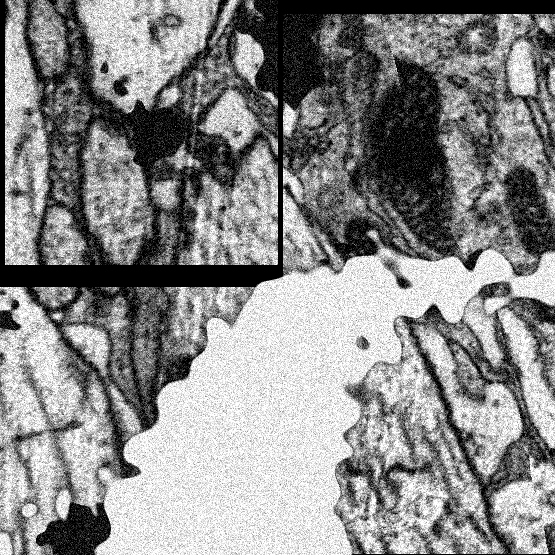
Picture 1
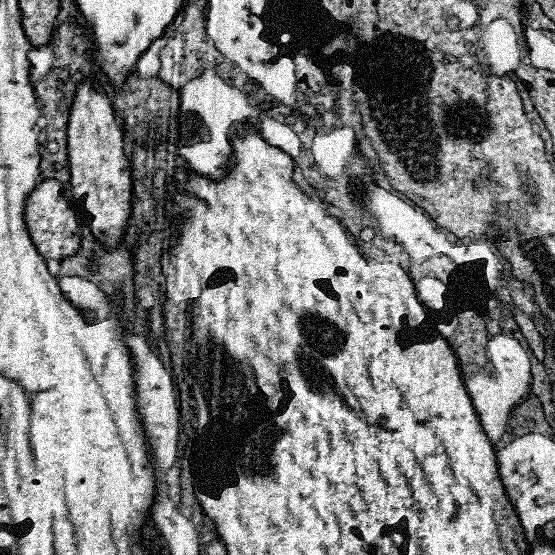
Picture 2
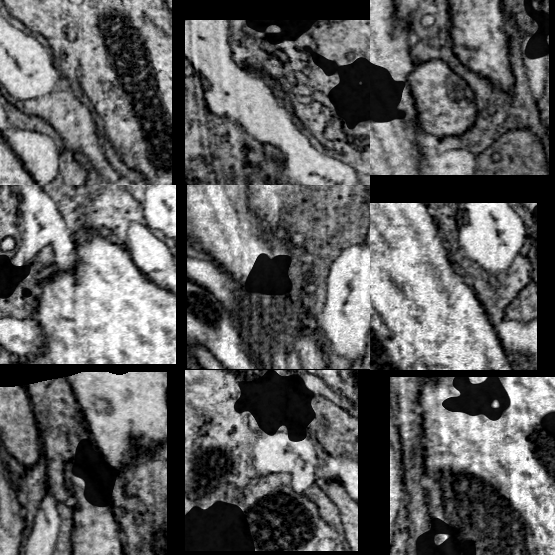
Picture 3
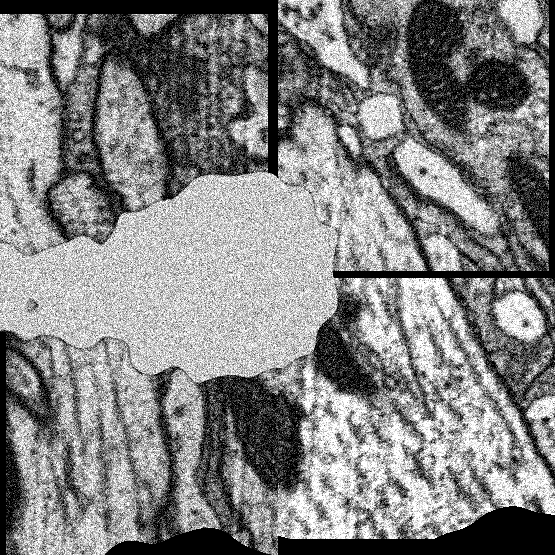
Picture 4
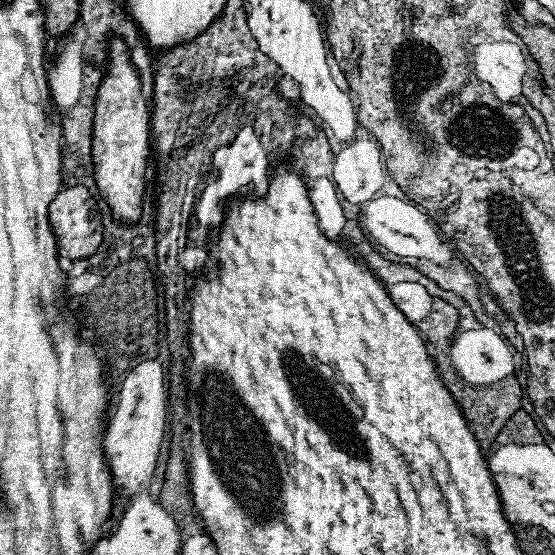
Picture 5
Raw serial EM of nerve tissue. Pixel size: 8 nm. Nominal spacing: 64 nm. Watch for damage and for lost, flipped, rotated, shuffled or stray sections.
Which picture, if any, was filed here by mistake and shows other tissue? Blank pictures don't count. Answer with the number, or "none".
none

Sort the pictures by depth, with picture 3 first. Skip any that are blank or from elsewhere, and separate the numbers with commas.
3, 5, 4, 2, 1

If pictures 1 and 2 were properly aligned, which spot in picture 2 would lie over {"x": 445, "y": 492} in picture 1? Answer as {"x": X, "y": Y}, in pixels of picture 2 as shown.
{"x": 456, "y": 449}

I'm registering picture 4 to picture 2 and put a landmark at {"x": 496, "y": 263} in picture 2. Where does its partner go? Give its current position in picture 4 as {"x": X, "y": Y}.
{"x": 504, "y": 226}

